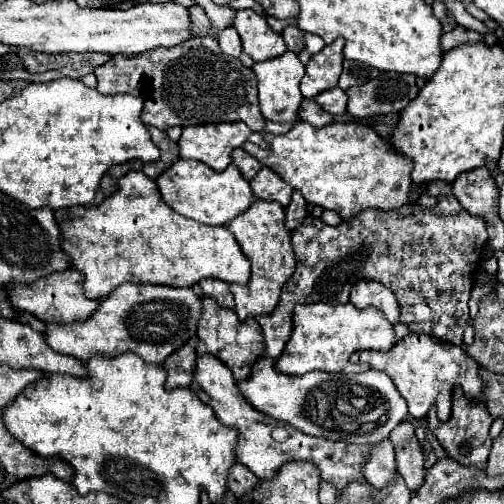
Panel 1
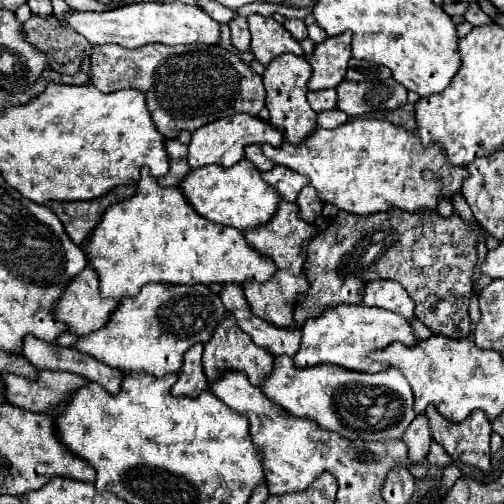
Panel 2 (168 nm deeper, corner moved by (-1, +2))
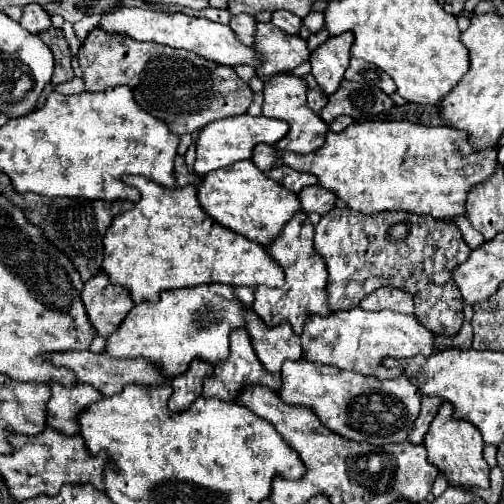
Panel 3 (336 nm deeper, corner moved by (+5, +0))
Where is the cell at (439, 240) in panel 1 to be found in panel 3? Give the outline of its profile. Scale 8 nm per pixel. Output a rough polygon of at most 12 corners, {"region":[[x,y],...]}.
{"region":[[334,207],[314,237],[332,311],[408,291],[436,335],[464,323],[452,221]]}

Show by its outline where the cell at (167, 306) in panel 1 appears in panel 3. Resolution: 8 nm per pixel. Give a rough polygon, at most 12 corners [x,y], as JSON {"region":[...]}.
{"region":[[230,285],[162,293],[126,315],[106,353],[166,377],[230,355],[246,307]]}

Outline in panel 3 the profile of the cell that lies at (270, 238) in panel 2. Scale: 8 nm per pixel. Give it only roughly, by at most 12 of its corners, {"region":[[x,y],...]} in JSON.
{"region":[[296,213],[266,247],[286,273],[258,287],[254,311],[266,325],[290,321],[302,335],[326,315],[328,271],[314,227]]}

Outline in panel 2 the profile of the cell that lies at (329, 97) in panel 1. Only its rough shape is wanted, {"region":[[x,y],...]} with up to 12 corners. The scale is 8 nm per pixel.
{"region":[[336,89],[308,93],[316,113],[336,109]]}

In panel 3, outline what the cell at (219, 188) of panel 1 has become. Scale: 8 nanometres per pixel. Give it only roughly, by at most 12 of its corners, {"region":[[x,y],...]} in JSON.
{"region":[[250,159],[204,177],[212,219],[264,247],[298,195]]}

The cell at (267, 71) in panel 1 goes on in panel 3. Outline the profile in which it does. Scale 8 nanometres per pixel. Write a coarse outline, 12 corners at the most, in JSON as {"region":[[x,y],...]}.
{"region":[[296,75],[264,83],[262,115],[284,119],[280,151],[316,151],[330,127]]}

